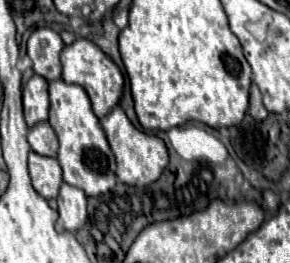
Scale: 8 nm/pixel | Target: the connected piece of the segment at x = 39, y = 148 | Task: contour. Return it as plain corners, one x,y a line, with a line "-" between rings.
48,122
36,124
36,126
28,132
28,144
30,144
30,148
32,148
36,154
56,158
58,140
56,140
56,134
54,134
54,130
50,128

